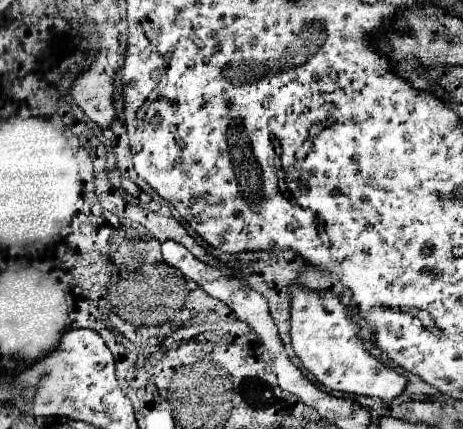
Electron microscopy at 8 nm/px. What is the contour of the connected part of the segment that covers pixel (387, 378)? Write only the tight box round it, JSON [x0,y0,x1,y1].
[291,287,407,401]

